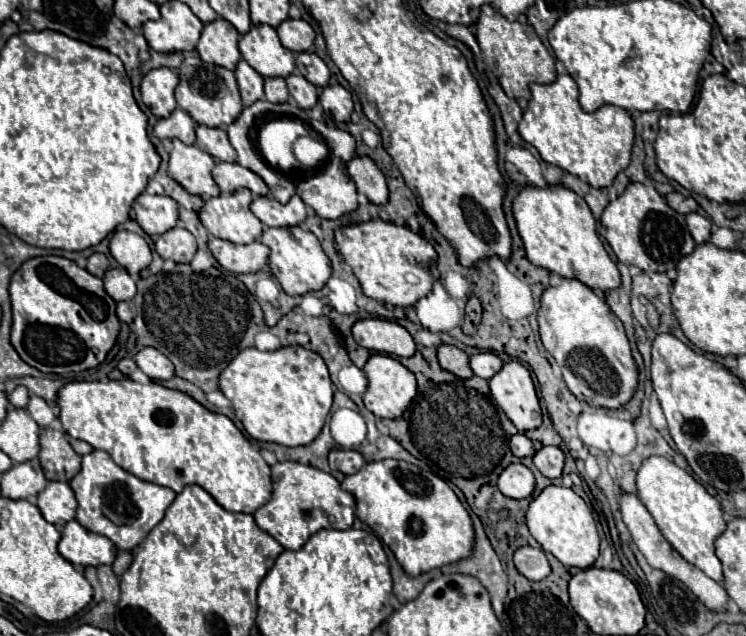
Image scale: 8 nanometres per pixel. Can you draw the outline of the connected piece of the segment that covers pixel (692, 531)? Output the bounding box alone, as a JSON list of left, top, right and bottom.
[636,456,726,582]

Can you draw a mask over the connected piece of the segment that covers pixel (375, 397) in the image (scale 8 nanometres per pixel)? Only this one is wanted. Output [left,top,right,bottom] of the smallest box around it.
[364,354,416,418]

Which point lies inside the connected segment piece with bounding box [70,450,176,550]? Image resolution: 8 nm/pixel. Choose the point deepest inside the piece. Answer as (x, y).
(113, 502)

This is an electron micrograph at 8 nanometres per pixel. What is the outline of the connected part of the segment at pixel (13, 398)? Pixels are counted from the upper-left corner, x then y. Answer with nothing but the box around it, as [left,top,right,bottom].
[8,386,30,408]

